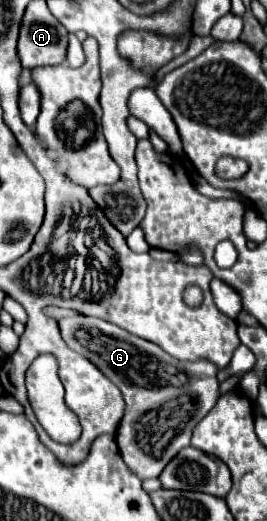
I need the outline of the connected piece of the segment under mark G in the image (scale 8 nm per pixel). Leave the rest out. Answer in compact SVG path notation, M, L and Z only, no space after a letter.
M76 315L60 319L58 325L66 345L90 359L124 395L126 413L116 443L128 469L140 479L160 477L170 459L190 445L194 427L220 399L218 367L206 359L174 359L158 345L98 317Z

